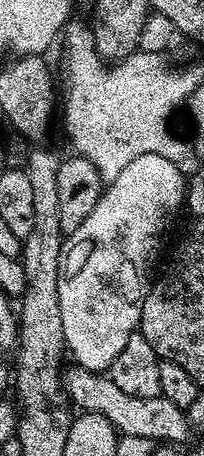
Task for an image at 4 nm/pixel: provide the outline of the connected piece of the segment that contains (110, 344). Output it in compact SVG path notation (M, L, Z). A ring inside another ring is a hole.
M141 155L138 159L133 159L118 174L118 179L107 182L104 186L104 192L100 194L98 203L94 203L94 211L82 219L82 227L78 231L67 234L64 238L64 246L60 252L60 262L58 263L58 307L62 311L62 331L64 332L64 344L67 352L72 353L72 361L81 365L83 369L89 369L92 373L104 373L111 370L114 359L118 359L122 347L126 347L126 339L137 332L142 315L142 303L144 296L147 295L150 288L150 276L148 277L148 268L152 265L152 256L156 253L156 240L164 233L164 228L172 221L172 216L176 212L181 212L182 206L186 201L186 173L180 170L181 166L170 159L162 159L162 155Z

